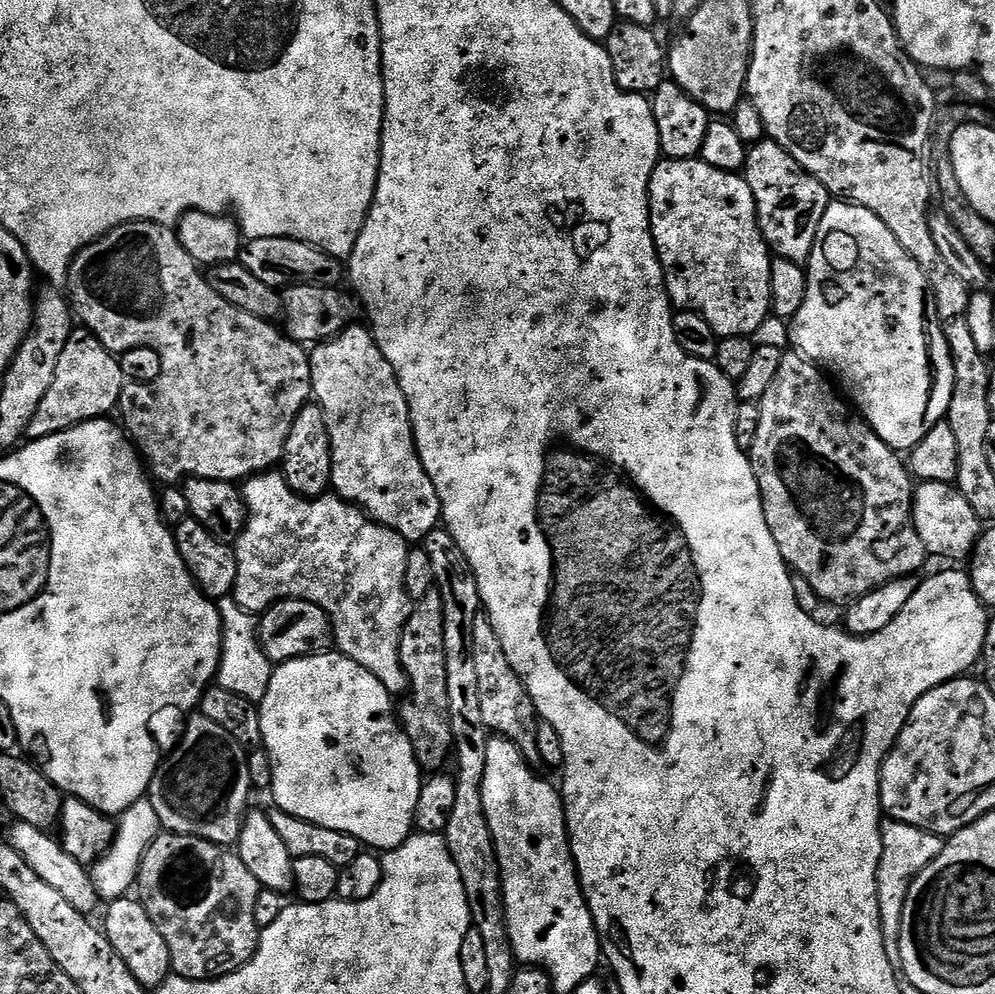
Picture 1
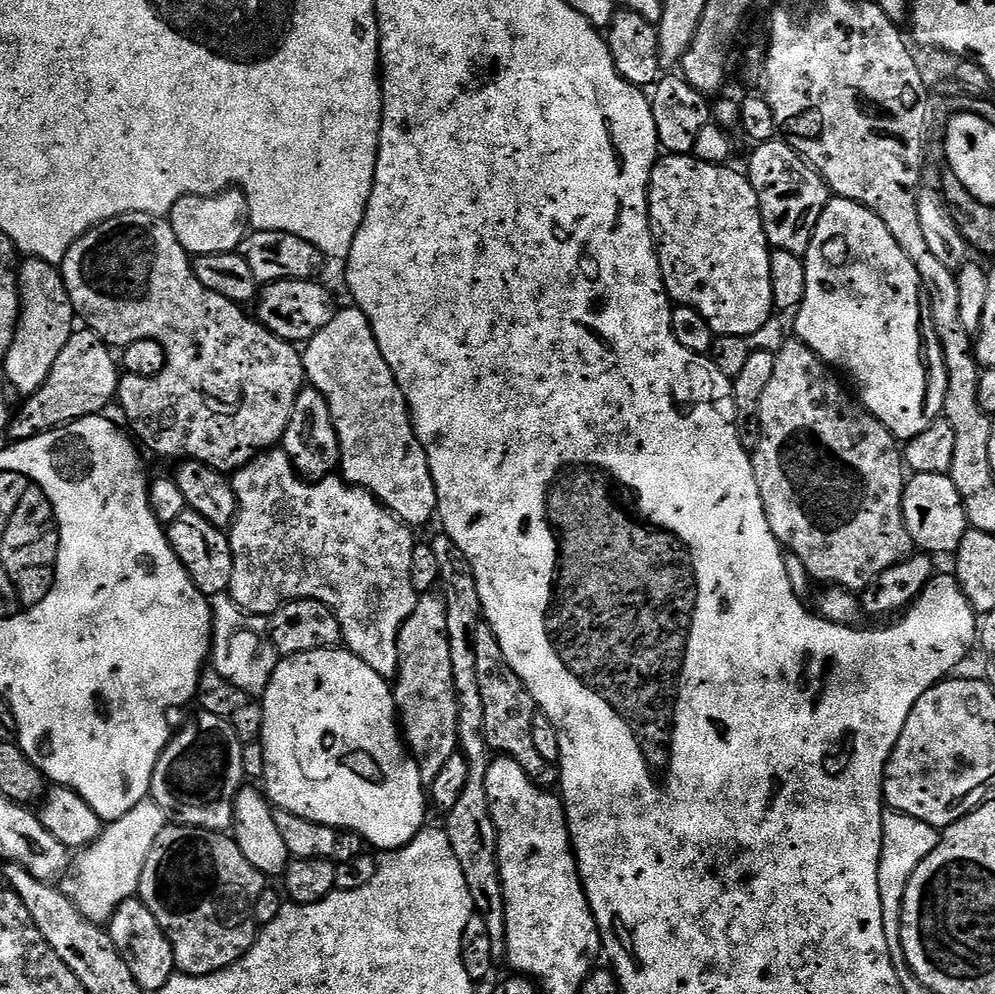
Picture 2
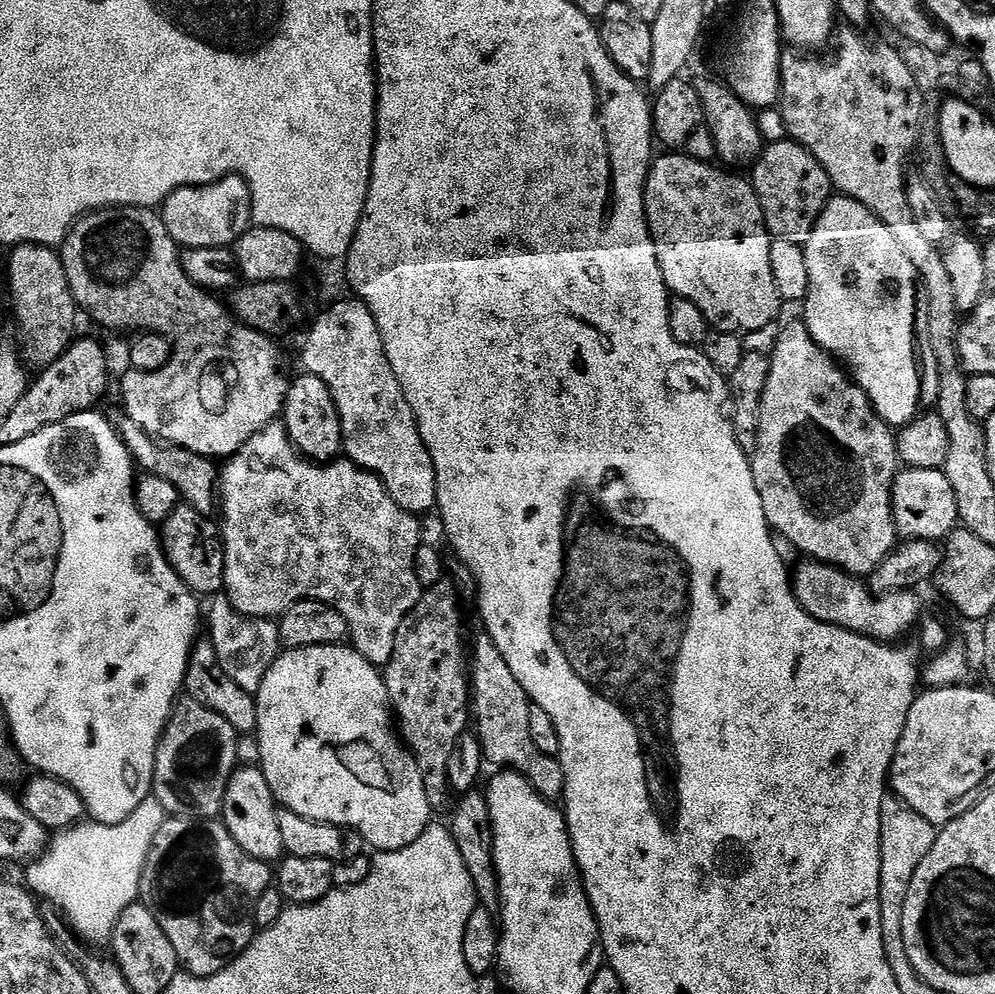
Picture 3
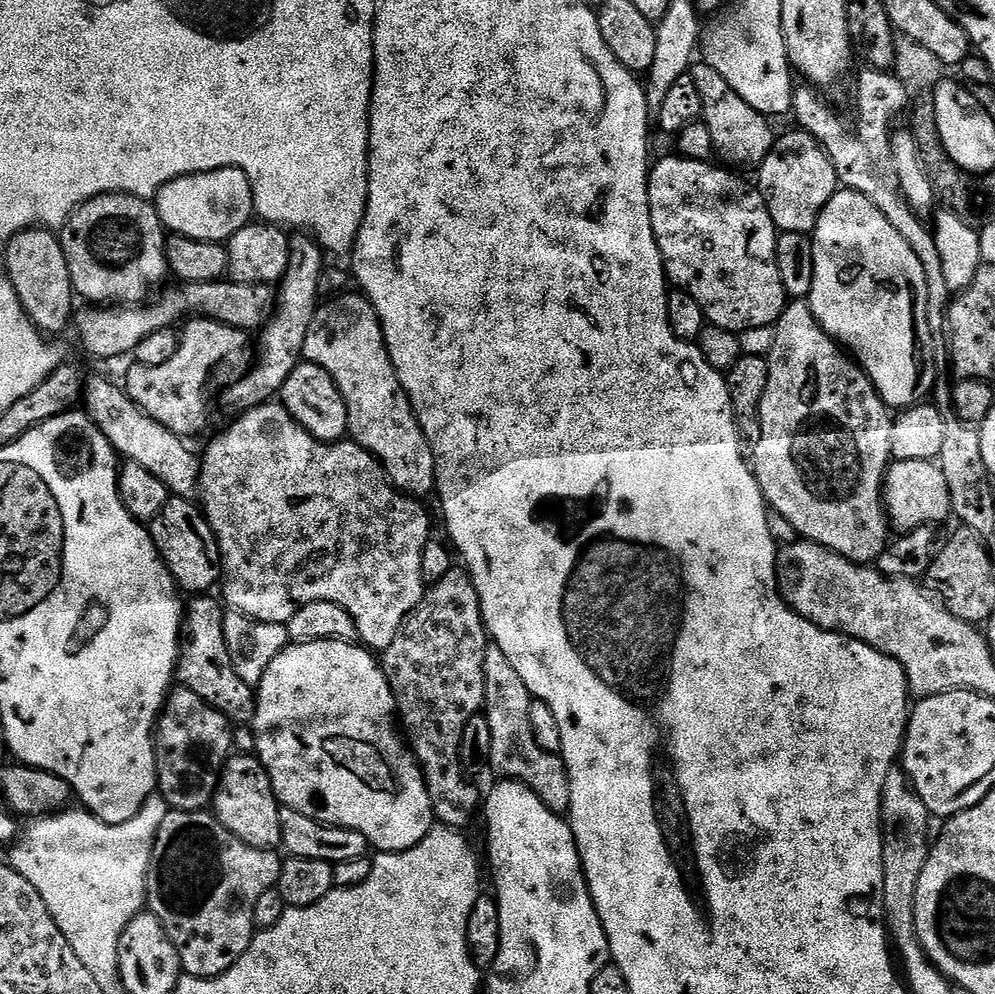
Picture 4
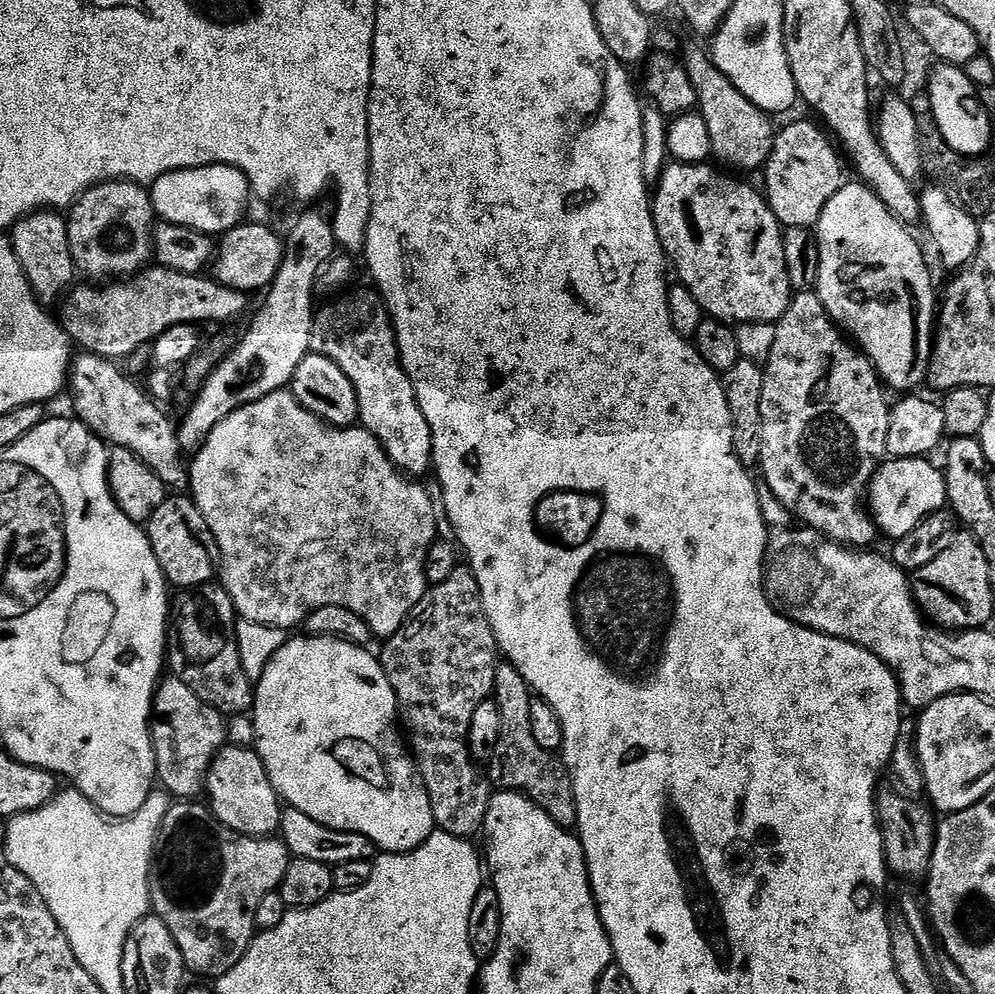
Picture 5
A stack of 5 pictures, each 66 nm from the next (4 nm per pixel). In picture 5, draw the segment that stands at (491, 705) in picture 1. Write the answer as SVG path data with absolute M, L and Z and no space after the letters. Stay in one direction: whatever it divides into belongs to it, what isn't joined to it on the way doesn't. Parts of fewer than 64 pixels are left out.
M497 663L494 699L498 706L498 715L502 717L502 730L498 746L487 765L486 775L497 789L521 792L542 810L546 810L546 814L550 814L554 822L571 829L576 822L576 799L572 779L563 759L555 752L542 750L534 734L530 734L530 702L533 698L532 689L513 664Z

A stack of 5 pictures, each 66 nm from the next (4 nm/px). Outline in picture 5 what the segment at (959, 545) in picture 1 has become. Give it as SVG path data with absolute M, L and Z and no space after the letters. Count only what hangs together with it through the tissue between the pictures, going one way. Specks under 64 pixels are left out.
M928 458L915 460L885 459L872 475L868 484L866 497L867 507L876 521L877 529L889 536L889 541L895 542L906 538L914 526L918 526L930 514L941 511L948 504L944 473L939 467L932 465Z

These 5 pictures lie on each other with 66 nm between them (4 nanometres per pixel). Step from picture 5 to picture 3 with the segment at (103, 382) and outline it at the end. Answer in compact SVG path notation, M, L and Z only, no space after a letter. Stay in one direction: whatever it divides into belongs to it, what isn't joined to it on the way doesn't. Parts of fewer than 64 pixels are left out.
M125 414L115 417L116 433L124 439L125 446L130 450L133 461L141 473L158 474L158 478L166 478L166 482L178 490L181 501L196 508L203 516L211 517L218 508L218 464L215 459L192 453L190 450L161 446L155 439L148 436L142 426L132 421Z

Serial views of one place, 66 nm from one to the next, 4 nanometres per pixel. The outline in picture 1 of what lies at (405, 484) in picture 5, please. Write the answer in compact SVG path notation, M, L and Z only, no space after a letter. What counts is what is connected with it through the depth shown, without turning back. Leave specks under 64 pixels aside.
M276 470L249 476L243 481L242 491L248 520L243 534L234 542L238 562L234 595L238 606L253 614L263 614L271 604L286 599L309 600L322 606L332 623L335 647L358 662L358 666L370 670L388 692L407 693L408 679L400 661L400 643L414 603L406 590L409 541L404 540L402 534L377 524L362 509L338 495L325 494L315 498L298 495L290 490L283 475Z

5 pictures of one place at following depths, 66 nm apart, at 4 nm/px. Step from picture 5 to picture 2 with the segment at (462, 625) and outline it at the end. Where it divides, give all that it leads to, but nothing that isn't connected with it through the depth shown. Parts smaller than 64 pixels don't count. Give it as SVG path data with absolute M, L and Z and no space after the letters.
M439 591L423 593L417 599L410 618L406 618L398 634L398 666L392 690L402 739L428 786L442 774L442 766L446 766L446 761L460 747L446 616L446 602Z

